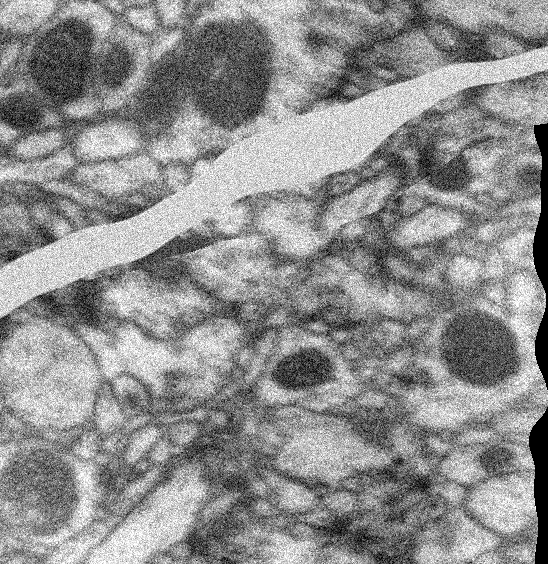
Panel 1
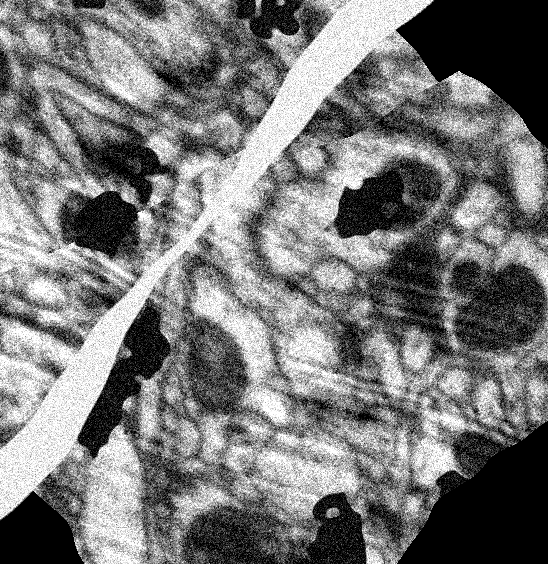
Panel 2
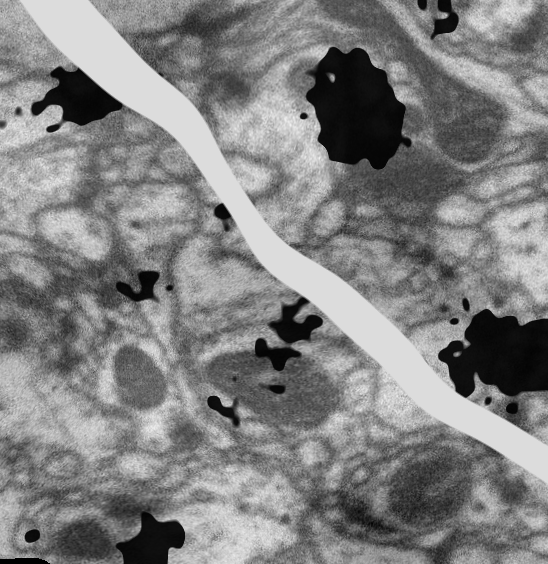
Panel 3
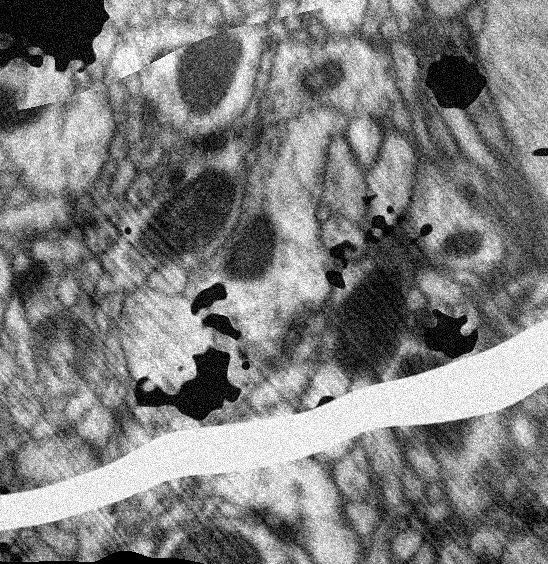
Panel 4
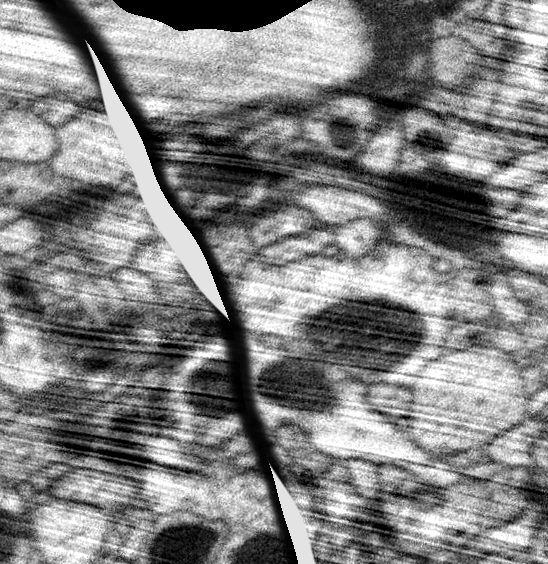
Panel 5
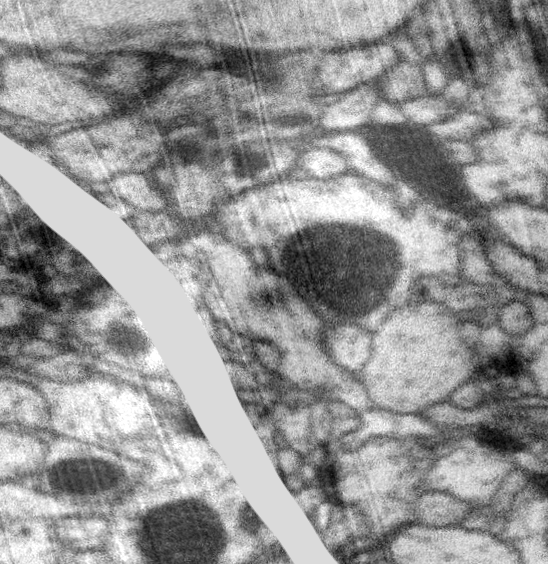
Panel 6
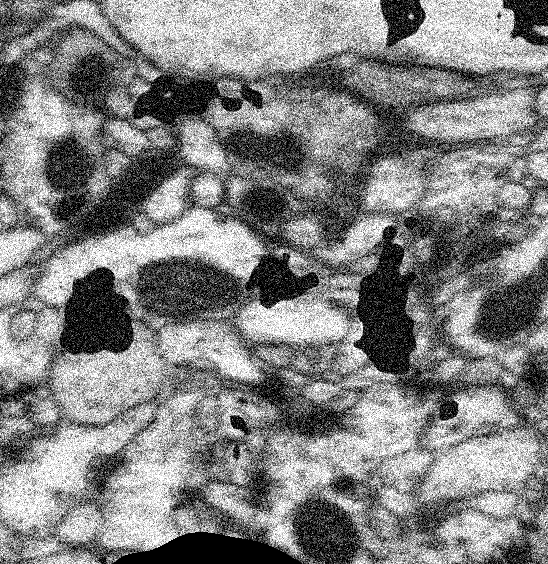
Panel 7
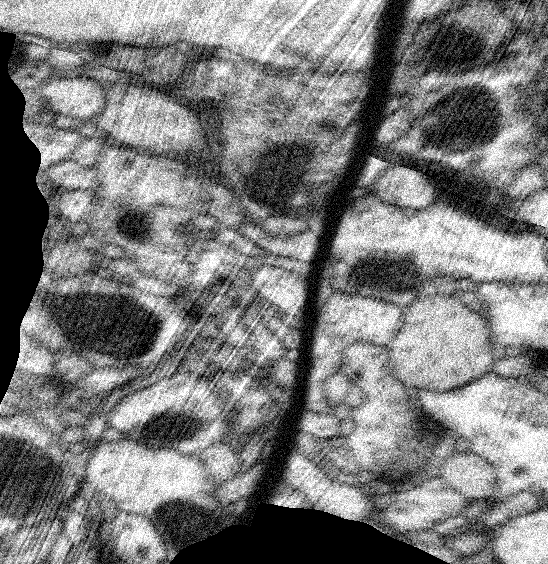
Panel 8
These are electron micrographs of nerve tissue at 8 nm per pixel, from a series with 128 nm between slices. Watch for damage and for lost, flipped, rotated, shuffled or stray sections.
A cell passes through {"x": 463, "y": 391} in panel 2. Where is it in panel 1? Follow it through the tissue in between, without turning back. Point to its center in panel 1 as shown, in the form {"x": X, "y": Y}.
{"x": 33, "y": 145}

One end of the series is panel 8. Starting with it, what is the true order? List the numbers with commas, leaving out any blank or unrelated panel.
8, 7, 6, 5, 4, 3, 2, 1

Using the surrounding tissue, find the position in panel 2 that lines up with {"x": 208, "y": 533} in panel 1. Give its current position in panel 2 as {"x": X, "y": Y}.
{"x": 35, "y": 395}

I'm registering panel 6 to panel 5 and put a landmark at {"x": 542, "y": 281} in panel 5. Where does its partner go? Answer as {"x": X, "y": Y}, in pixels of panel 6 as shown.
{"x": 504, "y": 240}

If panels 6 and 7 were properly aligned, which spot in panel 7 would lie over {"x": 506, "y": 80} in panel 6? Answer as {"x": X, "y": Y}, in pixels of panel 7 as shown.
{"x": 59, "y": 76}

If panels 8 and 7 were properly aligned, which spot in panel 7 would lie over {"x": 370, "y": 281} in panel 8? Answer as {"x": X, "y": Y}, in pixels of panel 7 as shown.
{"x": 191, "y": 297}

